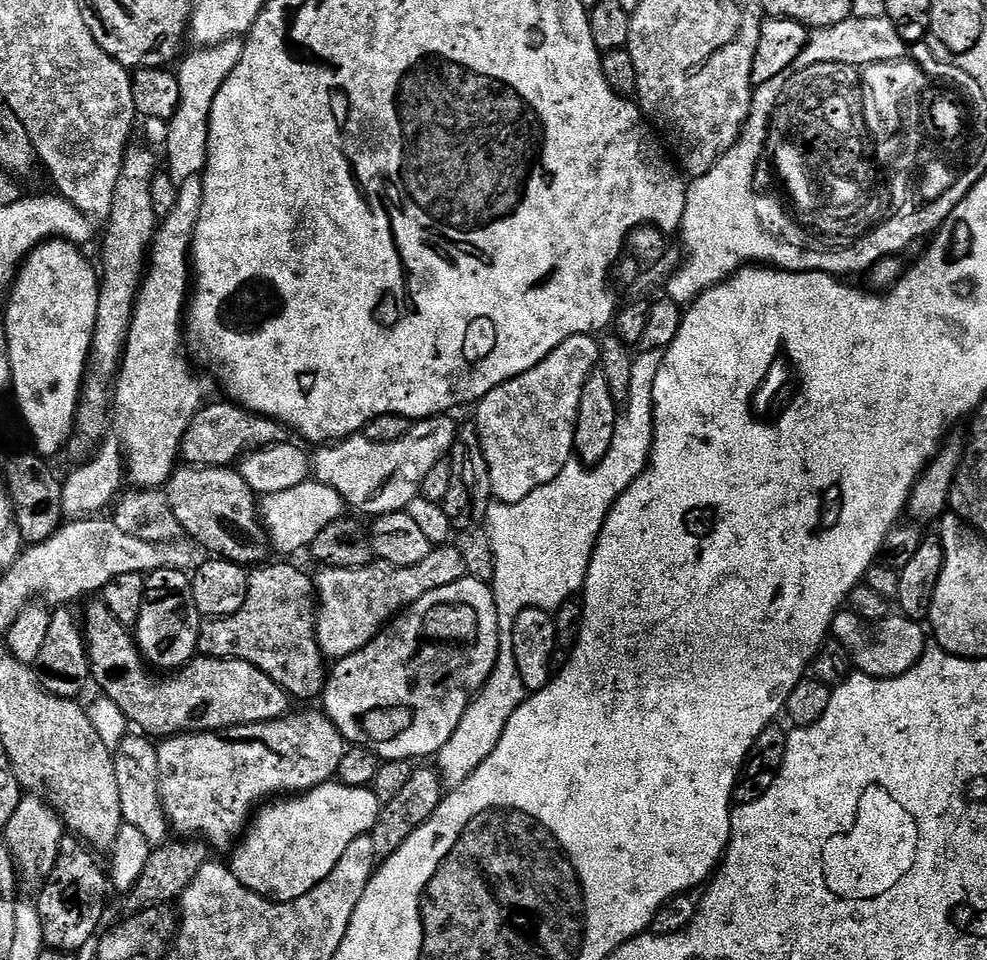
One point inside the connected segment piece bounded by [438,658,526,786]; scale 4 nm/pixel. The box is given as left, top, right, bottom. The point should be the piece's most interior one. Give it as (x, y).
(478, 730)

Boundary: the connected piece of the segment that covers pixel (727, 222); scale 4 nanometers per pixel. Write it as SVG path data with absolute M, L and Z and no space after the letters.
M788 72L778 74L778 78L770 78L770 82L759 85L752 93L752 109L748 115L748 121L744 123L744 129L740 132L740 138L736 145L722 157L710 171L701 176L695 177L687 185L688 193L686 194L686 210L684 217L680 223L679 239L684 239L684 260L675 269L674 274L667 277L668 292L667 299L670 299L679 306L687 306L701 296L707 288L713 288L715 284L721 284L723 280L727 280L733 272L745 266L771 266L777 270L785 272L802 272L807 269L809 272L830 272L833 274L844 274L840 272L864 272L876 267L879 260L899 257L903 248L911 246L915 240L931 237L936 229L940 227L940 223L954 210L954 206L958 206L958 202L962 202L963 198L960 192L968 192L966 182L959 183L957 188L944 194L943 197L931 204L926 210L922 210L919 214L913 214L910 218L897 218L892 223L884 225L879 231L871 232L871 235L864 239L853 248L847 248L841 252L839 256L807 256L803 247L798 251L792 252L792 248L780 248L780 244L772 244L772 240L768 240L768 234L760 232L760 224L756 224L756 216L752 216L752 200L748 200L748 184L752 179L752 164L756 164L756 152L760 152L760 145L763 144L765 125L768 121L768 112L772 111L772 103L776 100L776 93L780 91L780 85L784 84L784 79Z

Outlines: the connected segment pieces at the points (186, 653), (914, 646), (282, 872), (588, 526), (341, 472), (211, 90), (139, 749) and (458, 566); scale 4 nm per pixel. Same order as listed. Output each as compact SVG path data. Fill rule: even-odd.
M156 571L146 582L149 592L145 595L145 602L134 625L134 639L137 649L145 660L145 663L156 670L168 672L184 667L189 660L195 657L198 650L199 637L195 631L186 632L186 622L182 610L186 608L186 600L174 593L162 594L152 592L152 590L170 590L176 588L187 589L189 587L189 577L182 572L176 571Z
M850 610L837 612L830 629L834 639L848 652L848 659L865 676L889 680L892 676L906 674L924 656L926 632L915 620L903 614L889 615L887 620L863 620Z
M339 782L319 784L308 792L292 794L287 798L265 803L251 817L246 834L241 835L238 843L231 849L230 867L234 878L238 878L242 886L246 886L263 900L273 900L276 904L294 902L310 894L314 886L318 886L329 876L334 866L338 866L338 858L346 854L346 846L350 846L354 838L371 833L373 826L378 822L381 807L382 801L367 787L351 788Z
M658 349L640 352L632 361L629 392L622 414L617 415L614 436L609 450L597 464L585 466L570 462L546 486L538 486L522 502L501 504L492 502L484 512L482 531L488 538L492 551L492 579L490 587L494 601L495 615L511 618L523 608L543 608L552 610L555 604L568 600L572 591L583 589L584 575L596 548L596 539L608 517L608 511L620 495L638 479L648 467L648 457L652 455L652 399L654 398L654 378L664 361L664 352Z
M451 415L430 416L427 420L417 420L398 442L370 442L363 434L349 436L346 440L333 442L321 447L320 452L311 457L310 472L316 483L325 484L338 493L345 505L356 512L365 512L368 518L385 516L391 512L402 512L412 499L419 497L420 484L430 474L431 468L451 453L453 444L458 439L456 424Z
M237 38L227 40L221 44L214 44L211 48L199 48L193 53L183 57L184 65L178 68L178 86L180 87L180 105L172 120L167 121L166 128L166 158L168 165L166 171L171 176L172 183L179 186L186 182L186 178L200 176L204 171L204 163L208 157L208 127L210 126L210 110L214 98L218 98L218 90L222 90L222 82L230 78L234 66L238 66L238 58L242 58L244 40Z
M128 734L120 747L114 752L116 761L116 781L118 782L118 802L122 808L124 822L127 827L138 830L149 845L159 846L169 839L170 825L160 805L158 790L158 760L156 744L143 735ZM144 739L144 740L143 740Z
M436 546L418 566L393 568L380 562L373 562L367 568L326 568L314 576L314 596L318 601L318 611L314 616L314 637L321 653L328 658L343 658L362 650L371 640L380 635L382 629L397 614L403 613L422 594L430 594L430 590L438 590L442 586L450 586L450 582L464 579L464 563L454 546Z

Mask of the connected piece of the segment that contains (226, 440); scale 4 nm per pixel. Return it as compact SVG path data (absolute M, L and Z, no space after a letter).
M205 403L194 414L190 426L186 426L186 434L182 434L180 443L180 460L185 465L194 468L227 468L254 448L283 444L289 439L289 429L276 420L248 412L238 404L223 403Z

